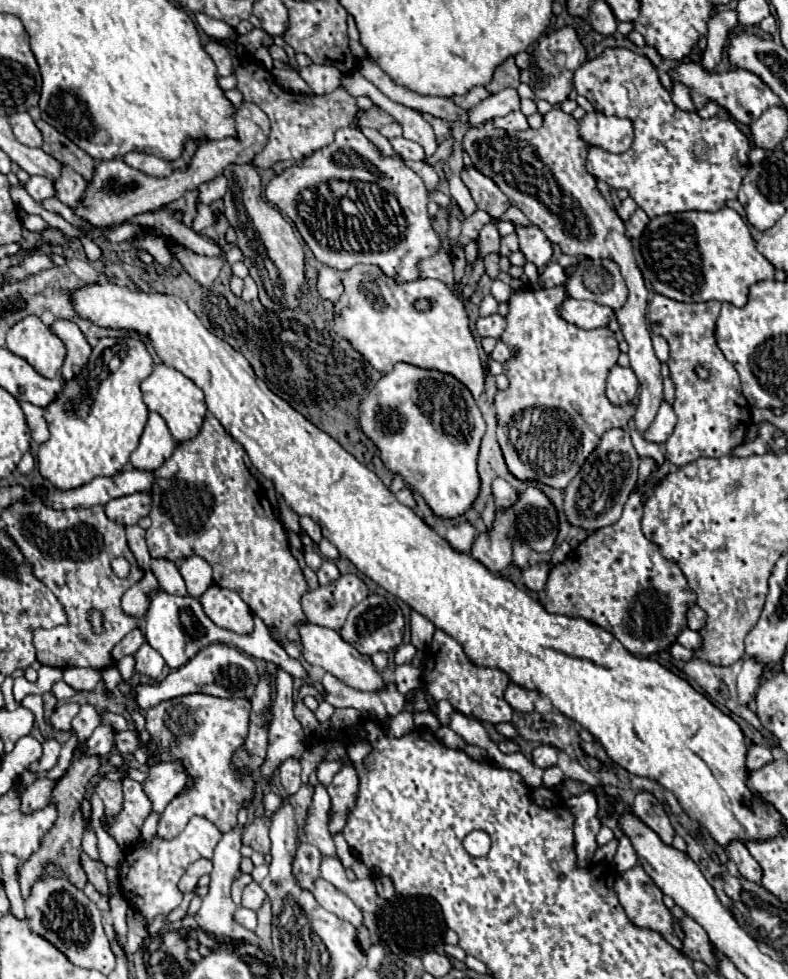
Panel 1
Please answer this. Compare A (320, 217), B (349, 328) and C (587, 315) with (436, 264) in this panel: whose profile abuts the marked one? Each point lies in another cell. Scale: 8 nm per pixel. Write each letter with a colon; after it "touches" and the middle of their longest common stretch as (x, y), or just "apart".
A: touches (426, 258)
B: touches (442, 281)
C: apart

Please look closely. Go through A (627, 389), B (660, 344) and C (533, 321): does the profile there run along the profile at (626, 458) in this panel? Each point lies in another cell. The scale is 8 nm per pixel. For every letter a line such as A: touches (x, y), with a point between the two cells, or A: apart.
A: apart
B: apart
C: touches (591, 452)

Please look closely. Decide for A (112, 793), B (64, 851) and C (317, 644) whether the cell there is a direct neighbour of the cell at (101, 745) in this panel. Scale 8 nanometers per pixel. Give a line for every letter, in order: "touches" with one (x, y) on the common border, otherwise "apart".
A: apart
B: touches (90, 753)
C: apart

